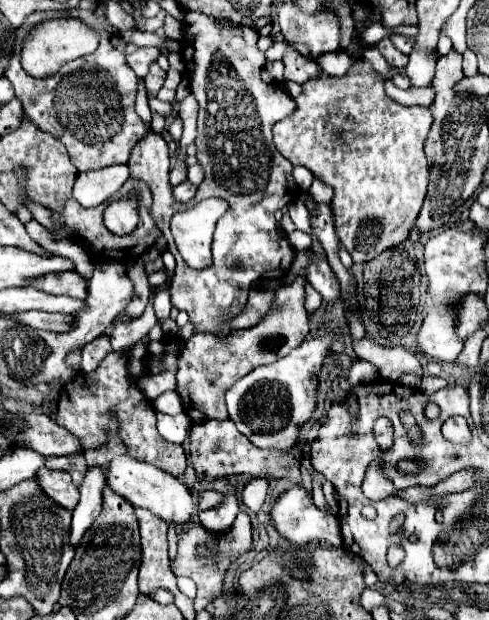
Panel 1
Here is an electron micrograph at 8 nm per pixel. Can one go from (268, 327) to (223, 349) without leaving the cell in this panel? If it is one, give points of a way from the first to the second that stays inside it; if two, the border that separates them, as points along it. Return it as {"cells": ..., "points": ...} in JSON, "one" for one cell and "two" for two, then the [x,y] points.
{"cells":"one","points":[[246,341]]}

